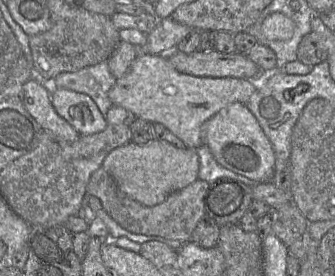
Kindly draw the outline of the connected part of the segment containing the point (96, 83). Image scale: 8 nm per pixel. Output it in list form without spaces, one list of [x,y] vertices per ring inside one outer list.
[[[107,59],[75,72],[62,72],[51,80],[50,85],[53,89],[64,88],[88,95],[106,117],[113,105],[108,93],[116,80],[109,70]]]

